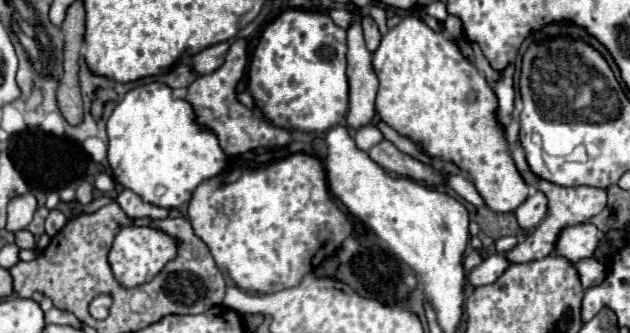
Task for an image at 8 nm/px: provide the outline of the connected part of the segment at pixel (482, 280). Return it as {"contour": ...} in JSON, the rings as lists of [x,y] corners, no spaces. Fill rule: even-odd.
{"contour":[[[490,255],[486,259],[482,259],[482,263],[478,267],[474,267],[470,273],[468,273],[468,283],[472,287],[480,287],[480,285],[488,285],[488,283],[494,283],[502,273],[504,269],[508,267],[510,263],[502,257],[502,255]]]}

